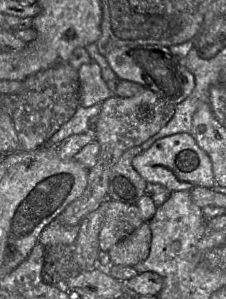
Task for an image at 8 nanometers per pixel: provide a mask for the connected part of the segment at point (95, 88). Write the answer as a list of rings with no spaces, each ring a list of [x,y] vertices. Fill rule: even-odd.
[[[91,60],[83,64],[78,70],[79,79],[79,105],[91,107],[102,104],[113,96],[107,83],[103,80],[99,65]]]

